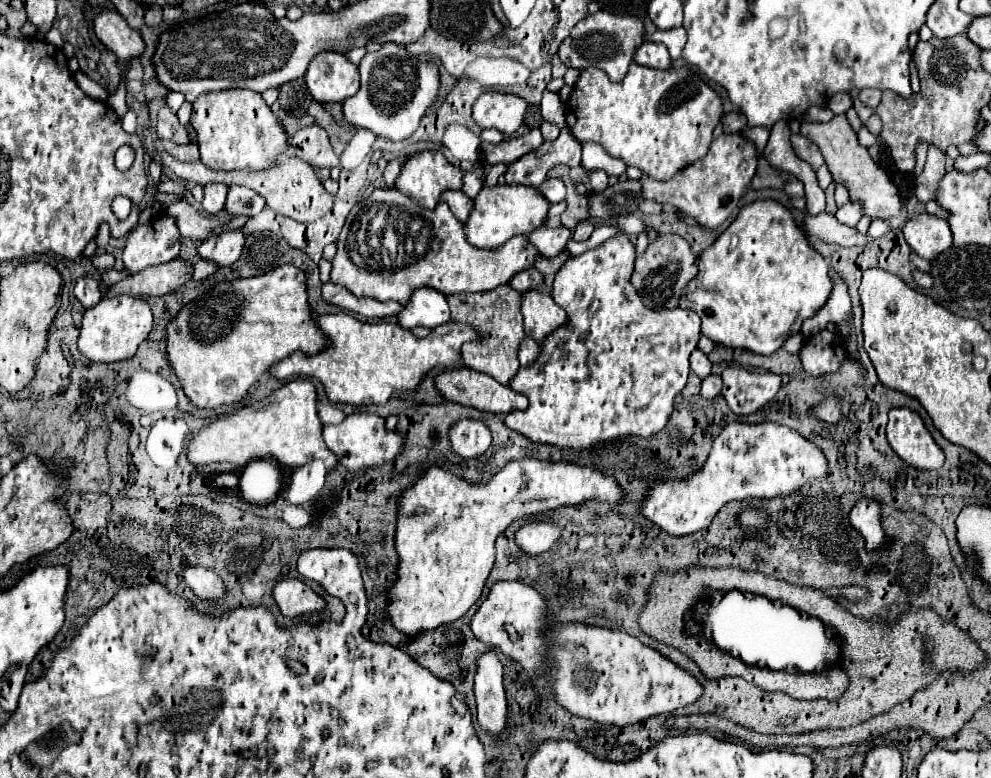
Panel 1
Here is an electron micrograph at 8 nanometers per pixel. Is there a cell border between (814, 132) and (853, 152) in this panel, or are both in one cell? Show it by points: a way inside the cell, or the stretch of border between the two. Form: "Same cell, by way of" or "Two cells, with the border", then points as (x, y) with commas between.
Same cell, by way of (836, 133)

